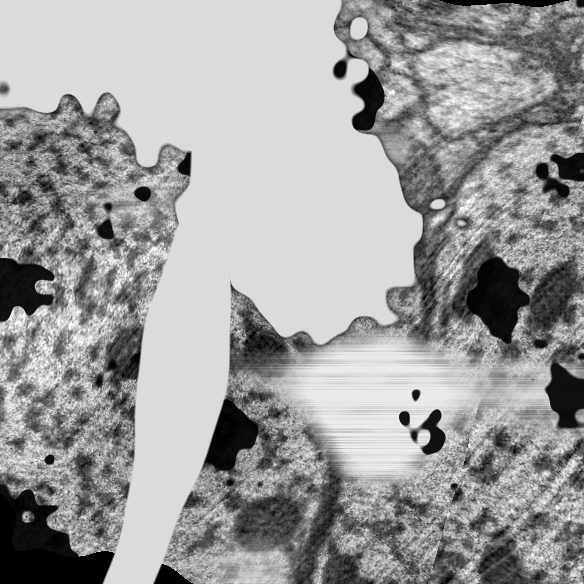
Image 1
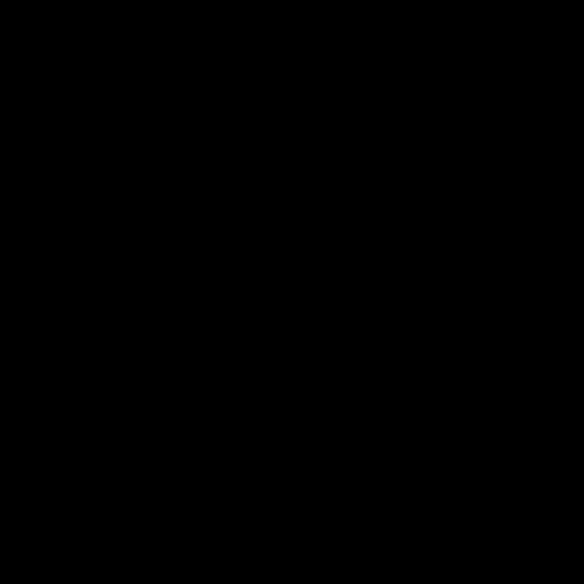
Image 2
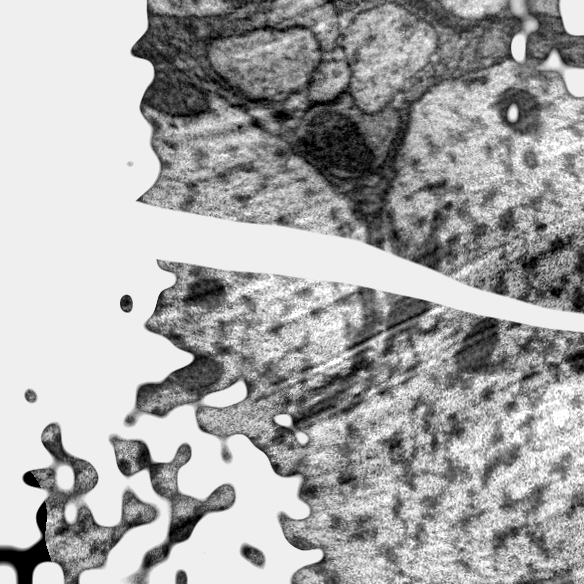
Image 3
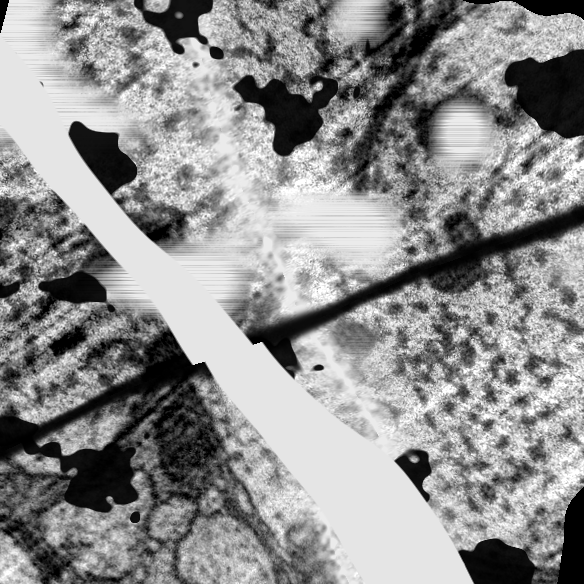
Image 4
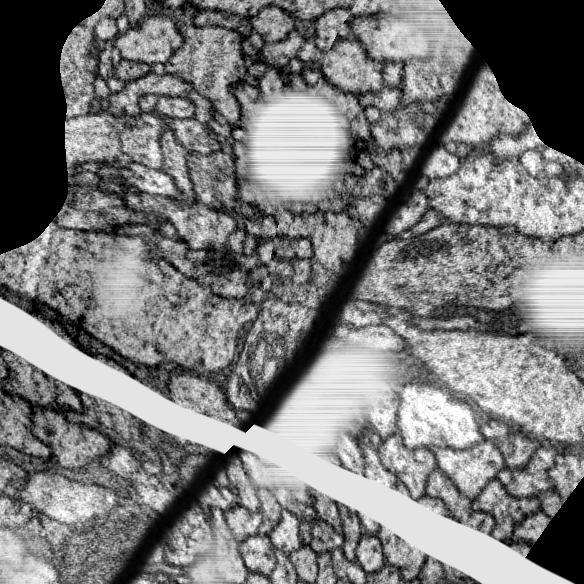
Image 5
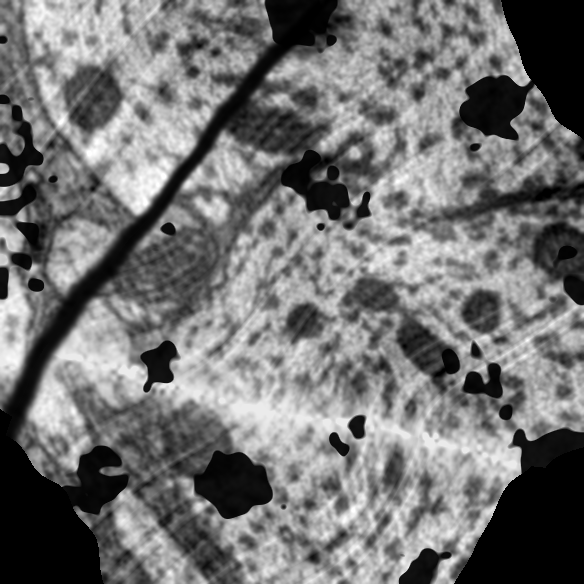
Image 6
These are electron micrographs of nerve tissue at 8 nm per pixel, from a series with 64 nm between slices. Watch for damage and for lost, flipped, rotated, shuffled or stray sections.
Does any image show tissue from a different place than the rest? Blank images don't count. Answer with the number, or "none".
5

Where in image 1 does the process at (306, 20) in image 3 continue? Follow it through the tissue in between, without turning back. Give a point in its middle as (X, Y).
(350, 4)

